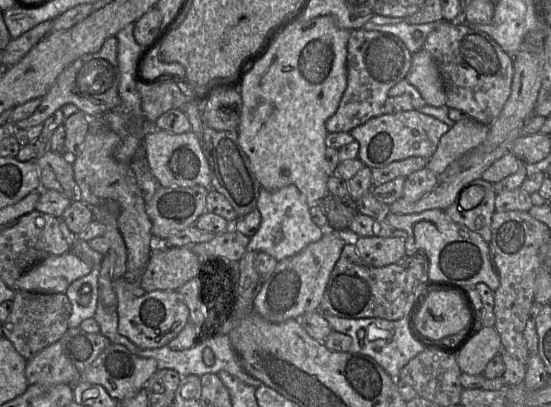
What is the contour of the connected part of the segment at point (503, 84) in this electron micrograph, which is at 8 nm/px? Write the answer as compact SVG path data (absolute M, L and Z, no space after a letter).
M442 19L435 22L439 22L439 25L427 36L422 50L431 54L438 65L446 94L445 105L462 111L479 123L490 125L499 116L510 96L513 57L507 54L488 34L471 29L464 20L446 21Z

